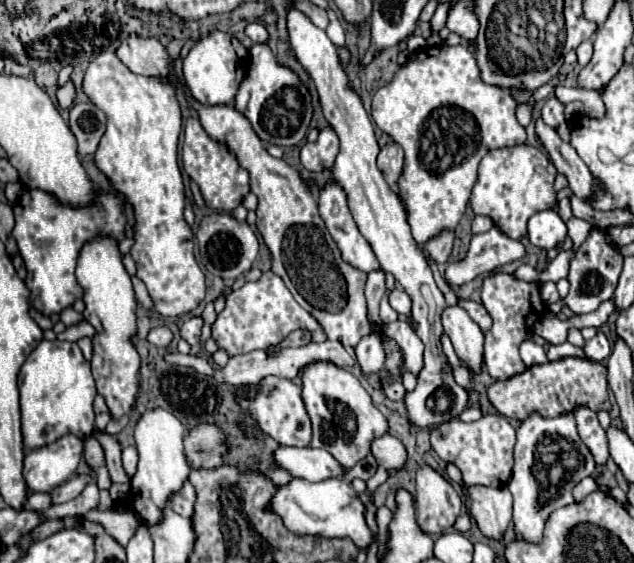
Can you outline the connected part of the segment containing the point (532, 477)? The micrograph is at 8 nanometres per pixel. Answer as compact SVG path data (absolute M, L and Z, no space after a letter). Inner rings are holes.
M530 413L516 429L516 439L516 463L508 481L508 489L514 497L514 533L516 539L538 545L550 515L560 507L576 503L572 489L594 473L596 461L578 435L574 413L562 413L550 419Z

